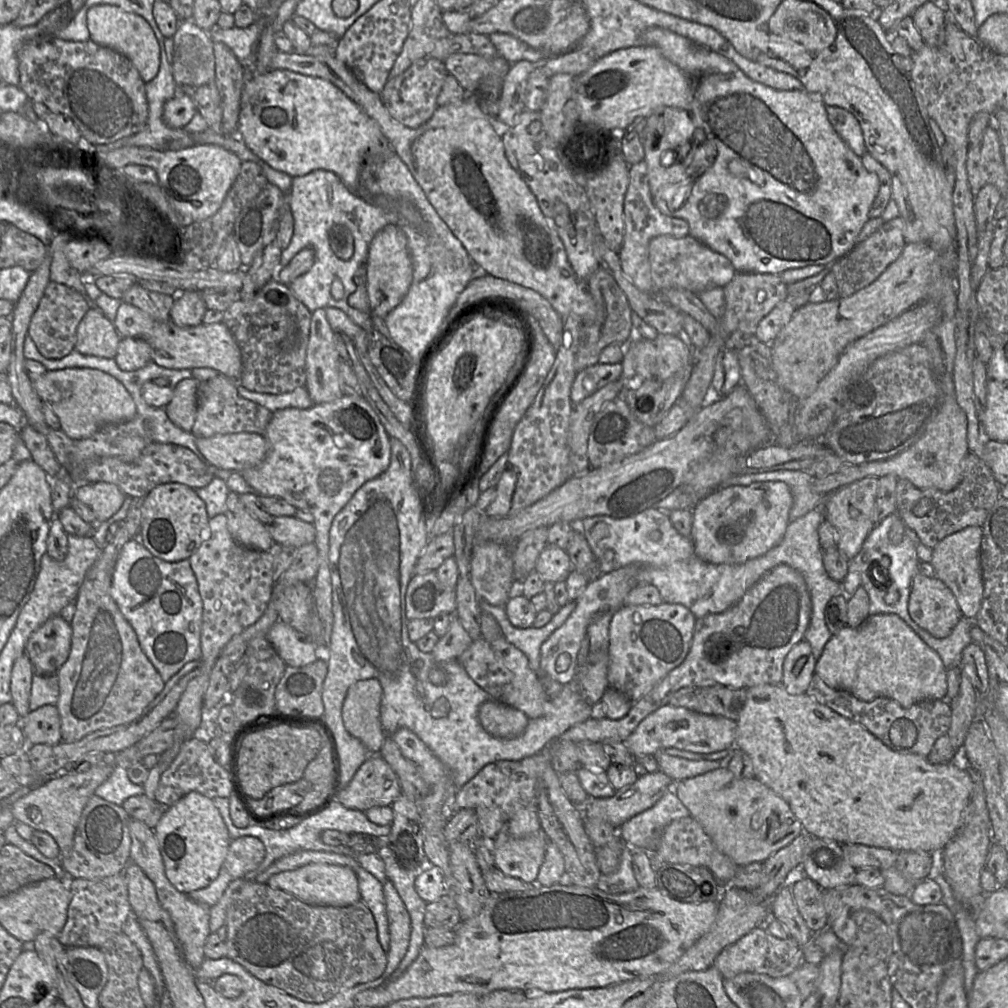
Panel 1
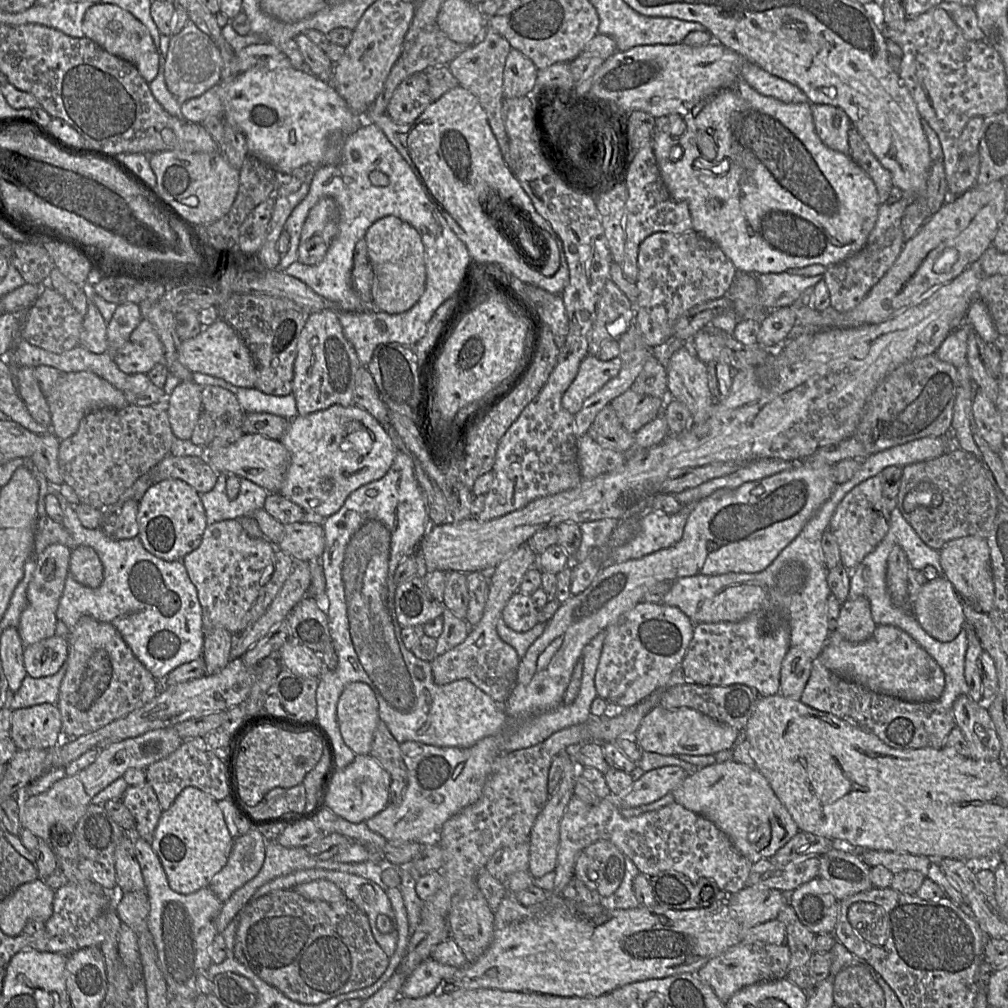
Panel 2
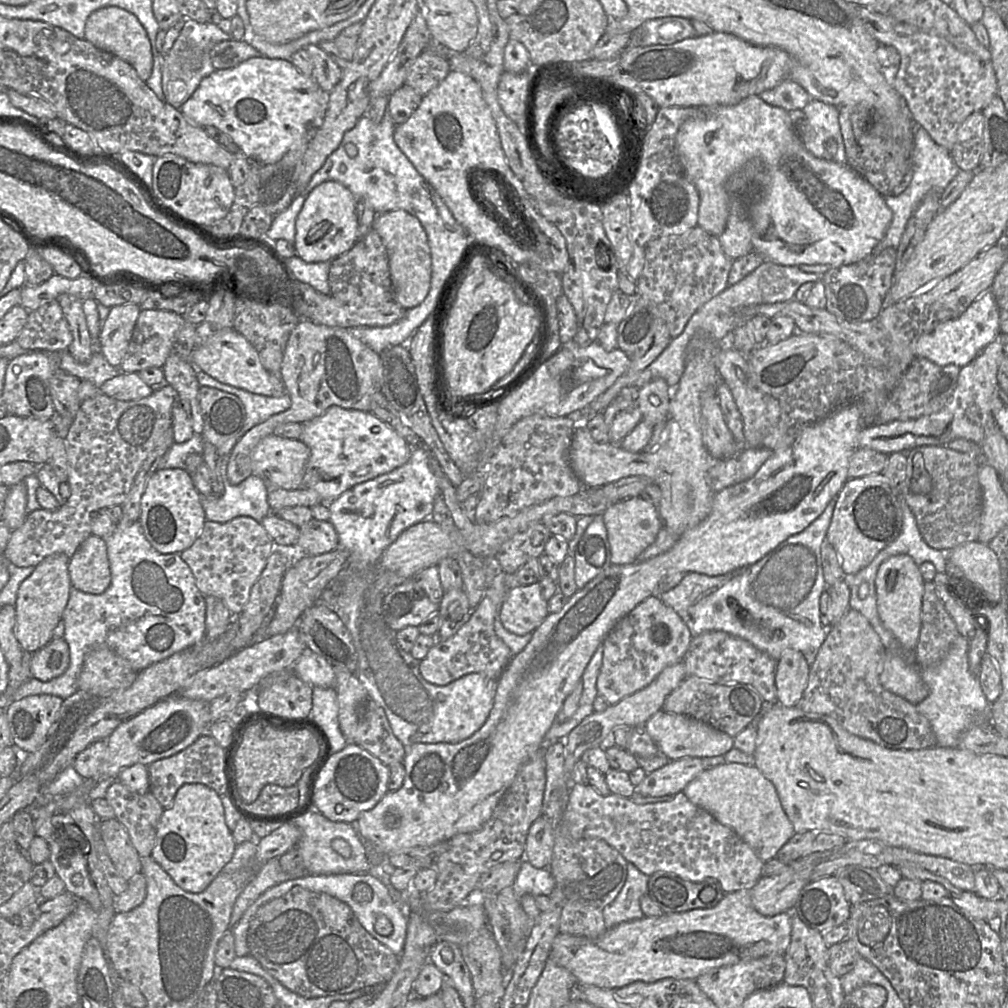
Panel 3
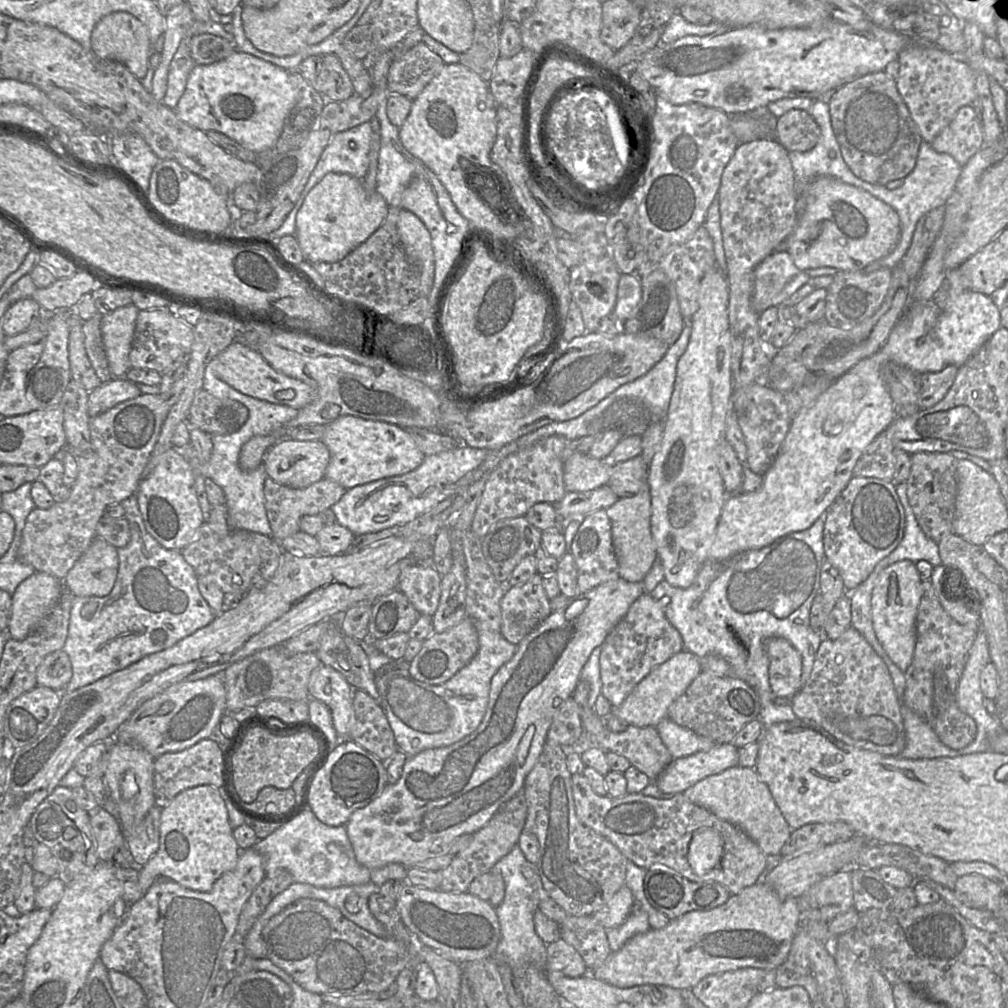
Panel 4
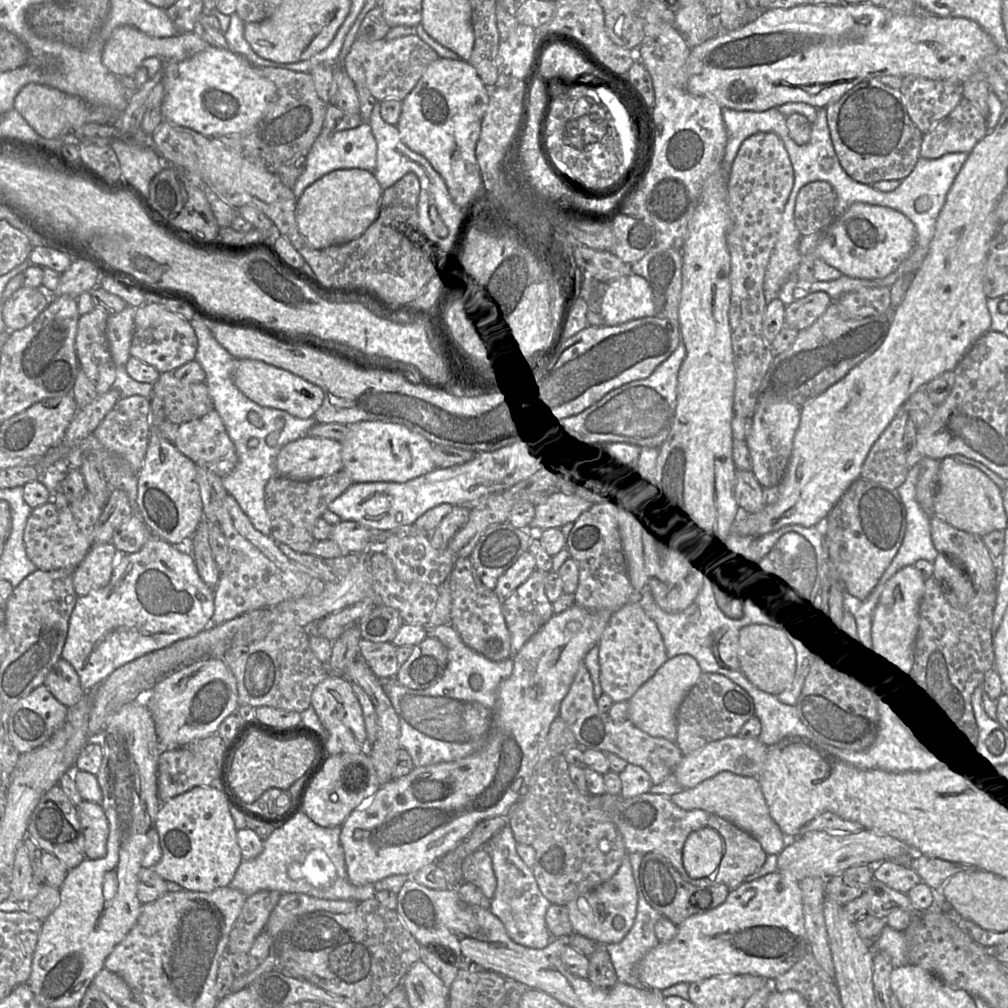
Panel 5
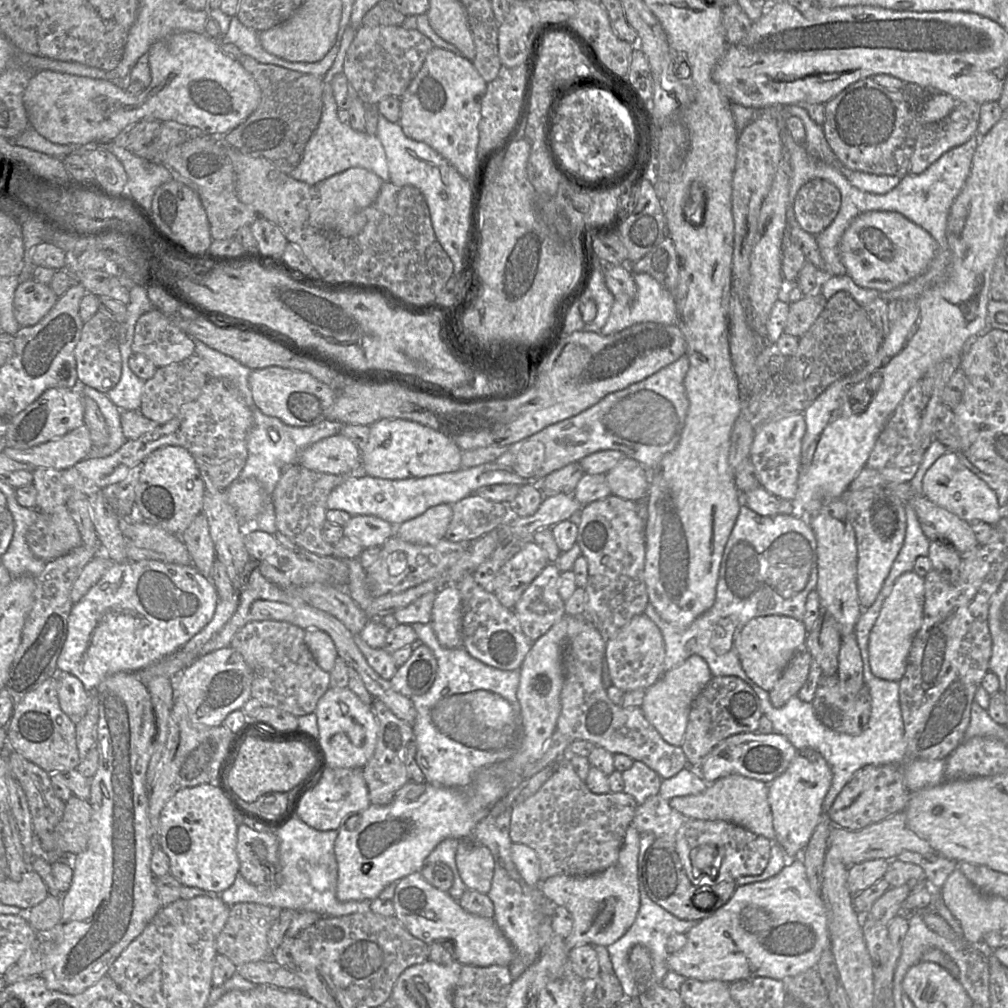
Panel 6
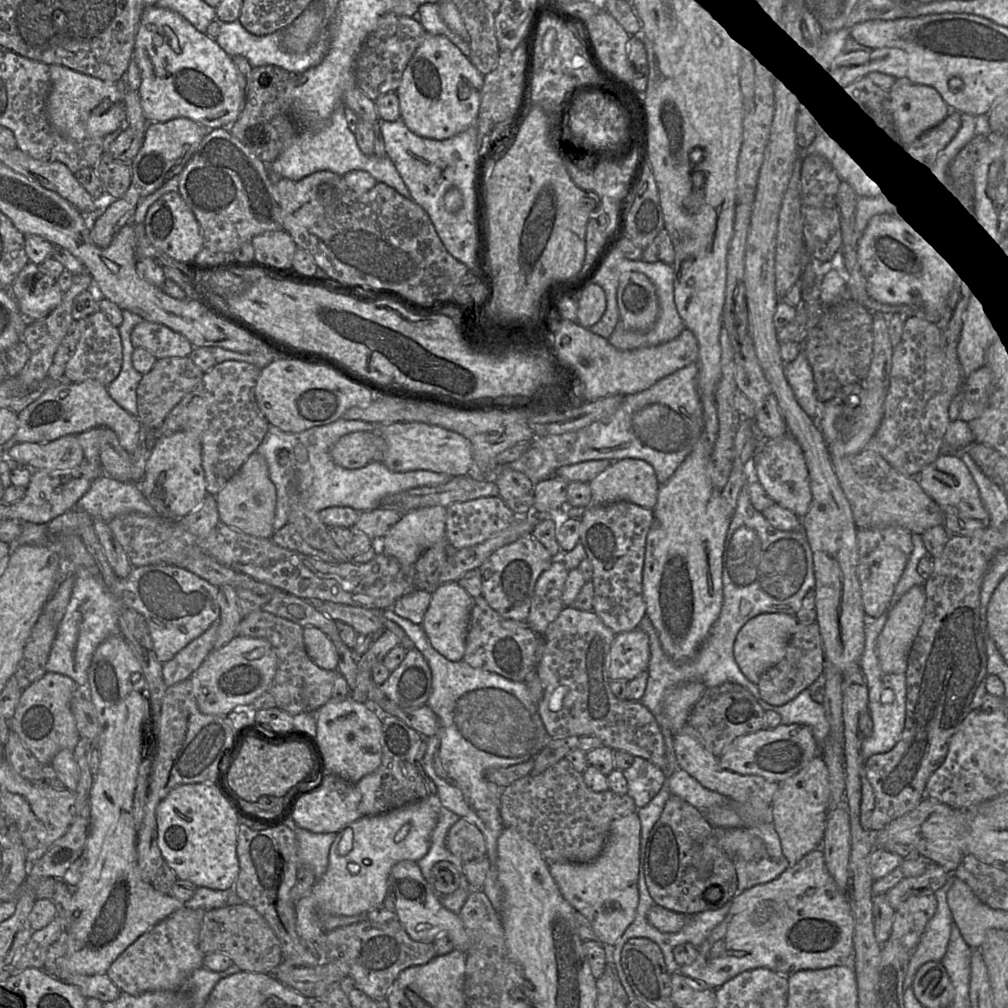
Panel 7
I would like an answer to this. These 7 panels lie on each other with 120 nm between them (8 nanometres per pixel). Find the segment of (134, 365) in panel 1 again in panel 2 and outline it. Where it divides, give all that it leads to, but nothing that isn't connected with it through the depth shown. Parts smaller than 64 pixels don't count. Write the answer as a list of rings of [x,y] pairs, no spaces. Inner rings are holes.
[[[142,318],[126,343],[113,356],[124,373],[147,374],[156,364],[164,361],[164,347],[152,323]]]

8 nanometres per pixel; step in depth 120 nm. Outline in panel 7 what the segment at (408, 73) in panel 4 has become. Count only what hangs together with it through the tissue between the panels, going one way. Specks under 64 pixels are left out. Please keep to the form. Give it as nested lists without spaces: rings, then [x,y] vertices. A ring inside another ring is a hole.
[[[387,13],[368,36],[355,62],[356,87],[371,100],[386,93],[396,93],[403,72],[427,32],[412,17]]]

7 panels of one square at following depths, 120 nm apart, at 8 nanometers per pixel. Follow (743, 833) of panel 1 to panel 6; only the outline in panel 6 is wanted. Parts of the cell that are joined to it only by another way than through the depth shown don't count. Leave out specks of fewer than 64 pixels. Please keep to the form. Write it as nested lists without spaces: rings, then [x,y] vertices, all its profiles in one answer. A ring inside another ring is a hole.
[[[732,774],[716,780],[700,794],[674,797],[669,800],[669,805],[692,819],[727,821],[775,842],[773,817],[768,802],[768,784],[763,781]]]

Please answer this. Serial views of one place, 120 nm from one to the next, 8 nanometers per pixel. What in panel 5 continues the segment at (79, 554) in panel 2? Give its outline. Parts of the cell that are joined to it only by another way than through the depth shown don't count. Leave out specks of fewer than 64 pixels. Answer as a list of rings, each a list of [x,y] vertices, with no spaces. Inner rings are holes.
[[[111,542],[93,545],[74,569],[72,583],[76,595],[86,596],[90,591],[106,586],[121,555]]]

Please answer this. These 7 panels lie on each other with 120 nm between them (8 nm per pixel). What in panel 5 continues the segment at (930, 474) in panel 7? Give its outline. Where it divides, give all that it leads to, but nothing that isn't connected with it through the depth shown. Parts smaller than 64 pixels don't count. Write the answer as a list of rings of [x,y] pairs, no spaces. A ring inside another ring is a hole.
[[[953,457],[940,460],[934,510],[936,515],[953,527],[980,537],[994,530],[1004,531],[1007,526],[1003,491],[978,468],[963,464]]]

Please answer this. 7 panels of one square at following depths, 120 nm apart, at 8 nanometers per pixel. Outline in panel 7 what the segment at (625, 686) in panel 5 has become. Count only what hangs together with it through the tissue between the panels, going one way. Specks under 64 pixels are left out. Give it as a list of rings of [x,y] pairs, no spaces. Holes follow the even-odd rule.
[[[638,627],[616,634],[608,658],[611,680],[630,681],[648,670],[649,636]]]

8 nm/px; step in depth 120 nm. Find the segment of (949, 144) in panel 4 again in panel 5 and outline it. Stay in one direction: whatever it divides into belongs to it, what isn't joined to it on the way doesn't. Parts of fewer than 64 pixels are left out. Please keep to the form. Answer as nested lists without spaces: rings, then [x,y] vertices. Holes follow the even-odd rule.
[[[963,97],[947,117],[923,134],[920,157],[937,159],[948,153],[970,153],[988,132],[986,119]]]

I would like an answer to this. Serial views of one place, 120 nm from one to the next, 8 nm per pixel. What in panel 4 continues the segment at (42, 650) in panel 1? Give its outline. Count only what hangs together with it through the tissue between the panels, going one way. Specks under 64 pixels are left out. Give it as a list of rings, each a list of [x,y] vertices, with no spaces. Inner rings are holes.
[[[63,649],[49,653],[36,669],[37,686],[56,691],[63,691],[71,677],[71,661]]]

